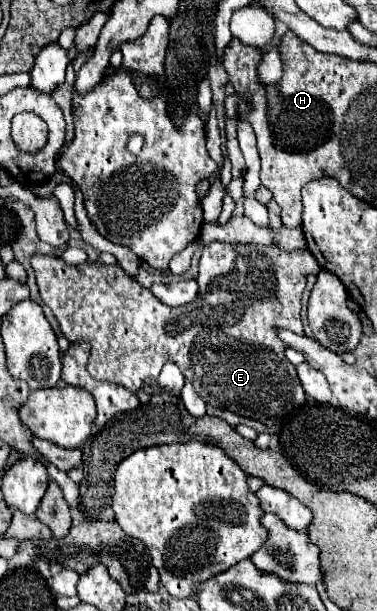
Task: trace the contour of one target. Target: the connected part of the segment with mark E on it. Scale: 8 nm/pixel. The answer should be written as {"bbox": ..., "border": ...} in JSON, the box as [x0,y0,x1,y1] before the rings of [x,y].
{"bbox":[31,242,321,426],"border":[[[213,242],[201,250],[199,274],[195,278],[199,284],[197,298],[177,308],[169,308],[167,304],[159,302],[149,288],[137,284],[121,266],[103,266],[97,262],[69,266],[59,256],[33,254],[31,268],[37,276],[41,300],[53,310],[65,338],[69,342],[83,338],[91,342],[93,348],[87,362],[87,372],[95,380],[119,384],[135,394],[147,378],[159,376],[165,362],[175,362],[185,380],[195,386],[195,392],[209,406],[259,420],[265,426],[279,424],[293,408],[305,402],[295,366],[285,358],[287,344],[277,336],[277,330],[285,328],[299,336],[305,334],[299,316],[301,294],[305,288],[305,278],[309,274],[319,274],[321,270],[309,248],[283,252],[275,246]]]}

